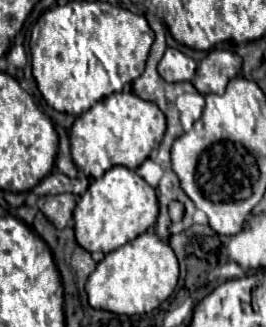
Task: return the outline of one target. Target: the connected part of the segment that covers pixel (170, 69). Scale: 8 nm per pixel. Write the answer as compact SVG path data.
M167 48L159 62L159 74L167 82L191 80L195 74L195 68L197 68L195 60L177 48Z

